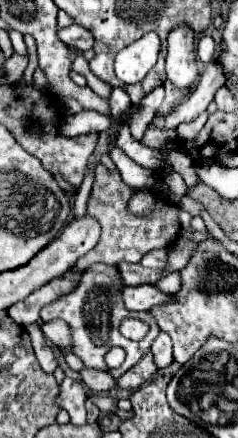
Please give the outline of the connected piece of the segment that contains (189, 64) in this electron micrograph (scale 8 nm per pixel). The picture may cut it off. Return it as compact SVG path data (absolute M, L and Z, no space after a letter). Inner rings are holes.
M178 26L168 36L166 76L176 88L190 88L198 78L196 38L188 26Z

